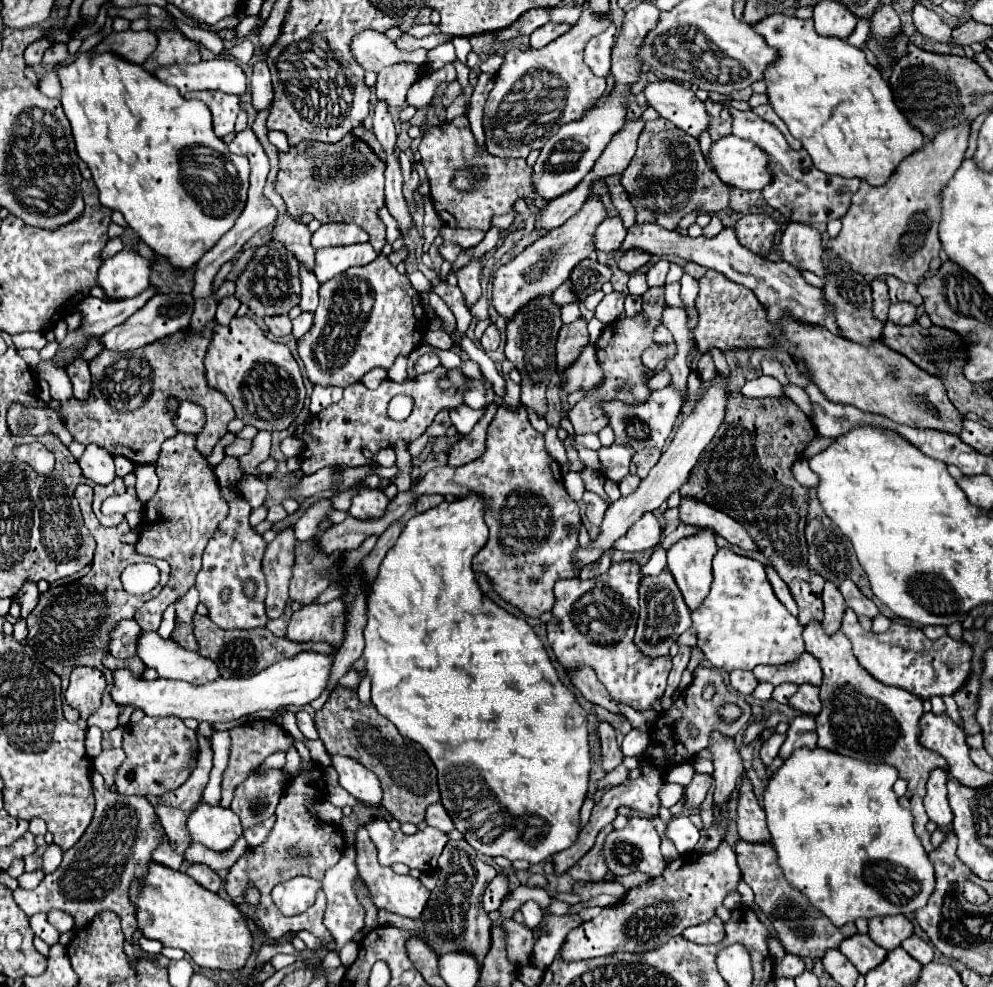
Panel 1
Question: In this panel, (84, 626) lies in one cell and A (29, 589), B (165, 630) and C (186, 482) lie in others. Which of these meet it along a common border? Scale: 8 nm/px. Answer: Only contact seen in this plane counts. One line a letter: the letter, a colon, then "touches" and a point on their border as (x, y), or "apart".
A: touches (36, 604)
B: apart
C: touches (143, 604)

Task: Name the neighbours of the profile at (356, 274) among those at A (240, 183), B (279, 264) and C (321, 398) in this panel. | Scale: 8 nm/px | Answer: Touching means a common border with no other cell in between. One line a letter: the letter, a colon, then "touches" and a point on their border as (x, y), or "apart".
A: apart
B: apart
C: touches (329, 385)

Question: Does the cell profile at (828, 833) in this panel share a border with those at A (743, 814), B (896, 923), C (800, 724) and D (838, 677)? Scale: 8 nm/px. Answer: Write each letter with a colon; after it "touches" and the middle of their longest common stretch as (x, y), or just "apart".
A: touches (766, 821)
B: touches (891, 915)
C: touches (800, 747)
D: touches (859, 759)

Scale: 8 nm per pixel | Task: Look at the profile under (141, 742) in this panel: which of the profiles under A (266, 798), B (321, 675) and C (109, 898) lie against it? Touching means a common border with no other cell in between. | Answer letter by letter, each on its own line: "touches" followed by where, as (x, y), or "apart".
A: apart
B: touches (165, 716)
C: touches (130, 794)

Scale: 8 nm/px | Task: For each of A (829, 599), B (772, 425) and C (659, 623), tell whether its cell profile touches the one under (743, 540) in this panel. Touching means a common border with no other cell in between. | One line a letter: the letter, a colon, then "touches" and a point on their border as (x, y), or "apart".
A: apart
B: touches (727, 515)
C: apart

